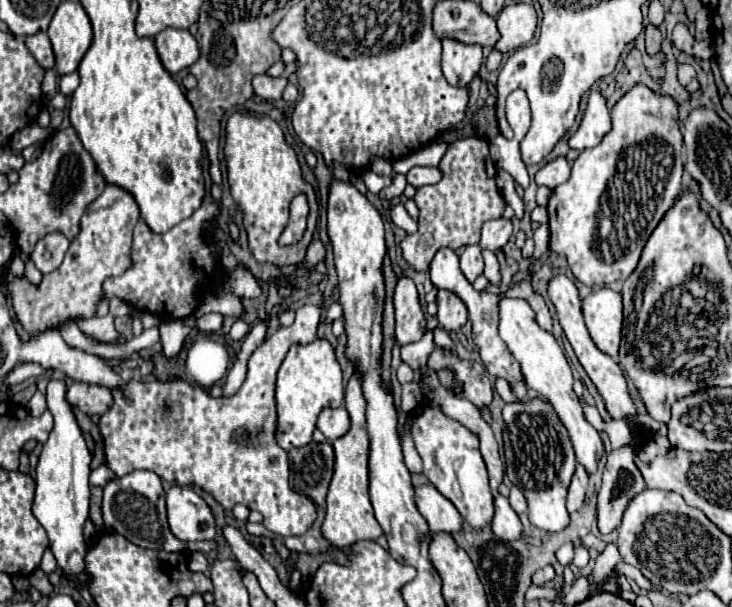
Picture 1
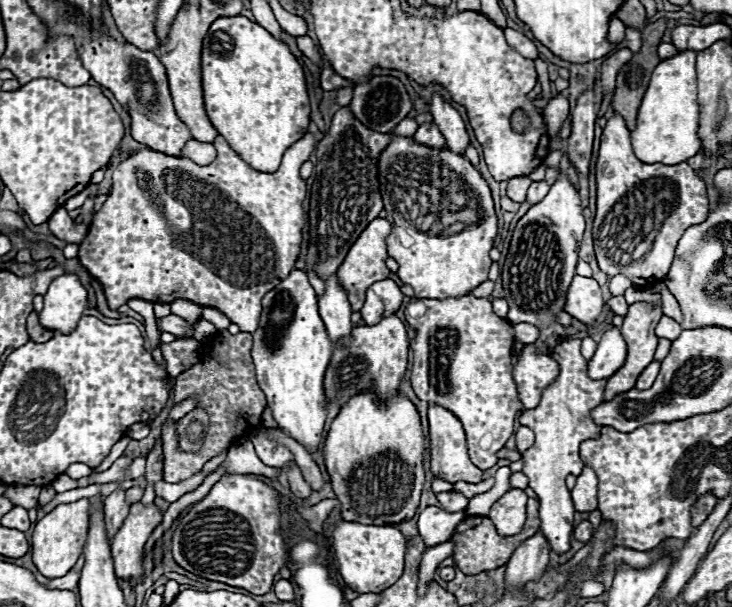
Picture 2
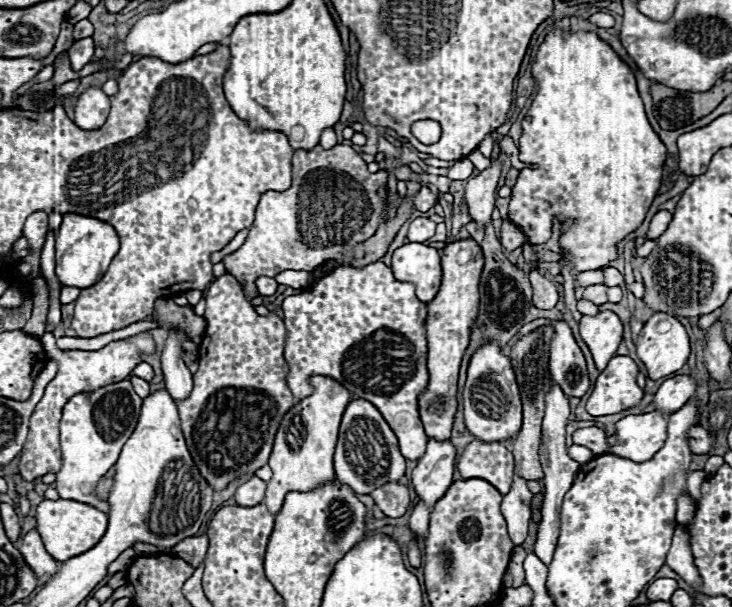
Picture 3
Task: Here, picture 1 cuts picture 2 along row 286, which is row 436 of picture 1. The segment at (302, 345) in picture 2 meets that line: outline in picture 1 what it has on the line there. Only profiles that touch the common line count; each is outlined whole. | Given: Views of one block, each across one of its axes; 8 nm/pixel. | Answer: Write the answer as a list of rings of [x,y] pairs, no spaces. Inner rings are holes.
[[[316,338],[306,346],[292,346],[278,370],[276,378],[276,414],[278,414],[278,446],[286,452],[296,446],[306,446],[312,442],[312,432],[316,430],[316,418],[324,408],[338,408],[344,402],[342,370],[336,360],[334,348]]]

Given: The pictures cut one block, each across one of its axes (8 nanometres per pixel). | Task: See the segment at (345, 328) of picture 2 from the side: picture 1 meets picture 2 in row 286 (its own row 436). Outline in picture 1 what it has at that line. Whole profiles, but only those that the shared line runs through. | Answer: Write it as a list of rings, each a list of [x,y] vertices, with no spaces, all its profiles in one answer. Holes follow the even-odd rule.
[[[344,406],[334,408],[334,410],[326,408],[326,410],[320,412],[316,426],[332,442],[332,440],[336,440],[336,438],[340,438],[340,436],[344,436],[348,432],[348,428],[350,428],[350,416],[348,416],[348,412],[346,412]]]

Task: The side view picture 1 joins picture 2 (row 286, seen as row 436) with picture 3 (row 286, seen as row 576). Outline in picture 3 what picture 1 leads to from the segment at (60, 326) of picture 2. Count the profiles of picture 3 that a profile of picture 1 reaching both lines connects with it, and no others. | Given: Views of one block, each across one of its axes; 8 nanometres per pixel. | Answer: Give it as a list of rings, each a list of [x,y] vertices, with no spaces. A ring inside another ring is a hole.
[[[64,214],[62,226],[56,234],[56,276],[60,284],[76,288],[88,288],[90,284],[96,284],[110,266],[110,260],[116,256],[118,244],[120,238],[112,224],[92,216]]]

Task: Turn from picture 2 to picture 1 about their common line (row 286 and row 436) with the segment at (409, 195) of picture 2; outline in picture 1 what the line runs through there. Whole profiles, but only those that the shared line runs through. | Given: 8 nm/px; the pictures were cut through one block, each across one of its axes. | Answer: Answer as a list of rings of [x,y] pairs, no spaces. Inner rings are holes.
[[[424,406],[420,416],[410,418],[408,422],[412,426],[412,438],[424,462],[424,474],[428,476],[428,480],[442,496],[446,496],[456,506],[456,510],[474,530],[490,526],[494,516],[494,500],[488,486],[486,464],[480,456],[478,438],[460,422],[444,416],[440,408],[434,406]],[[454,480],[458,482],[458,486],[454,484]]]

